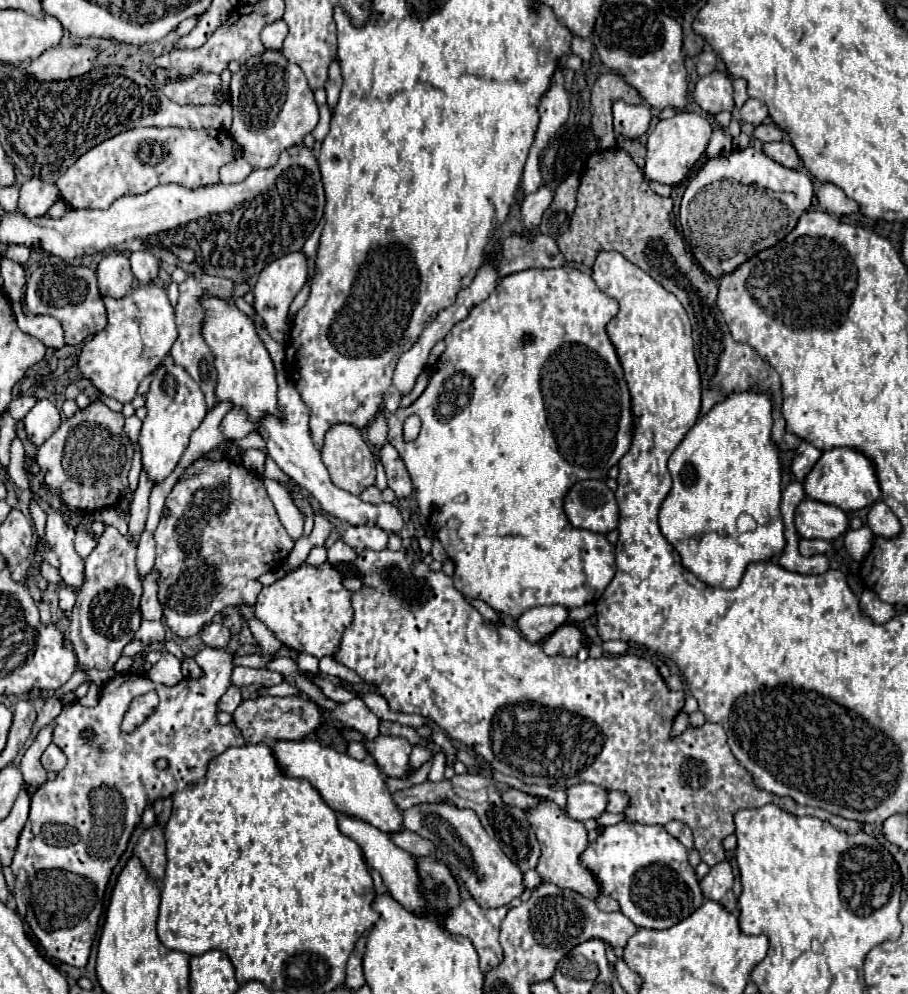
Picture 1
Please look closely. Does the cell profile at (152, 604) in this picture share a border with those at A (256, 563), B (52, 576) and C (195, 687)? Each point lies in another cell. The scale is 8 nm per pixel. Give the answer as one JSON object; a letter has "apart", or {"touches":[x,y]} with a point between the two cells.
{"A":{"touches":[157,596]},"B":"apart","C":"apart"}

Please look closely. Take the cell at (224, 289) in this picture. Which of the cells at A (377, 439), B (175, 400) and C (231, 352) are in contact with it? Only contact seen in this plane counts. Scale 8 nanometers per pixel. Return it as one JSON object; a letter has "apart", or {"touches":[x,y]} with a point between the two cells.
{"A":"apart","B":{"touches":[193,379]},"C":{"touches":[203,338]}}

